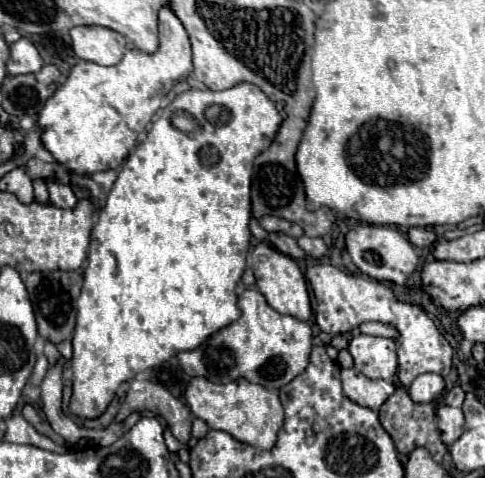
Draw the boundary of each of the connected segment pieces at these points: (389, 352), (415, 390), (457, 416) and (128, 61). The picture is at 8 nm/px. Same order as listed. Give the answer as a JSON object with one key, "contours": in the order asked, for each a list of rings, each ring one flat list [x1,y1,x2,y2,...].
{"contours":[[[358,334,352,338,348,352,354,358,354,368,364,376,376,380,392,380,398,368,396,342,392,338,382,336,366,336]],[[420,374,408,388,414,402,432,402,444,394,444,378,438,374]],[[440,406,436,412,436,426,441,433,442,442,446,446,454,444,454,440,458,440,458,436,464,432,462,410,452,406]],[[170,6,158,12,160,46,152,54,126,50,116,66,100,66,80,60,72,66,66,82,50,96,38,114,42,146,76,174,94,174,104,168,122,166,124,156,136,146,146,124,158,112,158,104,174,84,192,72,192,50,184,24,174,16]]]}

